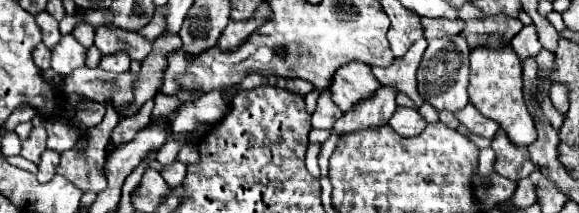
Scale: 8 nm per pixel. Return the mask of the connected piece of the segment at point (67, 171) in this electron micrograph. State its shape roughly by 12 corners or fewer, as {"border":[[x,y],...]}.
{"border":[[107,104],[85,154],[61,154],[57,174],[83,192],[105,190],[105,158],[119,124]]}

